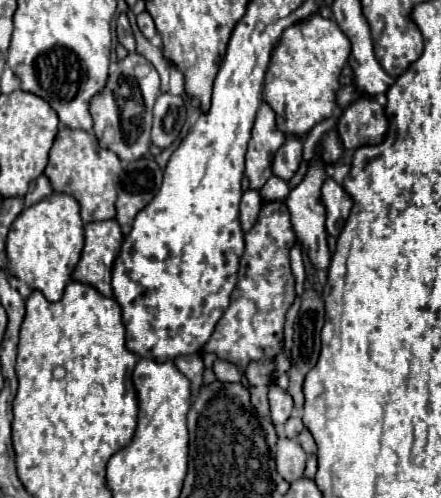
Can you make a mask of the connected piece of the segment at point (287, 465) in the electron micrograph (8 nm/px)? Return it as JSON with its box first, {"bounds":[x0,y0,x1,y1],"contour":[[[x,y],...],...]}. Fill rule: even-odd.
{"bounds":[275,438,307,482],"contour":[[[279,438],[277,452],[275,452],[275,462],[277,462],[277,472],[287,482],[295,482],[295,480],[303,478],[305,460],[307,460],[307,454],[297,440]]]}

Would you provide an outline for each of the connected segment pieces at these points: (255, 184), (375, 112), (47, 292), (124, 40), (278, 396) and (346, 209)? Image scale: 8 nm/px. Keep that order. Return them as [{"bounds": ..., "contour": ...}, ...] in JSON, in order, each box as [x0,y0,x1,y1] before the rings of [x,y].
[{"bounds":[245,102,285,190],"contour":[[[261,102],[251,130],[249,150],[245,156],[247,158],[245,176],[249,178],[253,190],[259,190],[269,180],[273,156],[283,142],[285,142],[285,134],[277,128],[273,108],[267,102]]]},{"bounds":[337,98,389,150],"contour":[[[357,98],[339,118],[337,132],[347,150],[379,144],[389,128],[385,110],[375,98]]]},{"bounds":[7,192,83,302],"contour":[[[51,192],[41,202],[25,208],[7,234],[7,258],[9,272],[27,282],[29,288],[41,290],[49,302],[57,302],[63,296],[71,272],[83,250],[83,222],[79,222],[79,204],[75,198],[63,192]]]},{"bounds":[117,14,135,52],"contour":[[[119,14],[119,18],[117,18],[117,38],[119,38],[119,42],[121,42],[129,52],[135,52],[135,38],[133,38],[131,24],[129,24],[129,20],[127,20],[125,14]]]},{"bounds":[269,384,293,426],"contour":[[[273,384],[269,390],[269,404],[271,404],[271,420],[275,426],[285,424],[287,418],[293,414],[293,398],[277,384]]]},{"bounds":[321,180,351,236],"contour":[[[325,180],[323,188],[321,188],[321,202],[325,206],[325,230],[329,236],[337,236],[351,212],[351,198],[345,194],[345,190],[341,188],[341,184],[337,184],[335,180]]]}]

